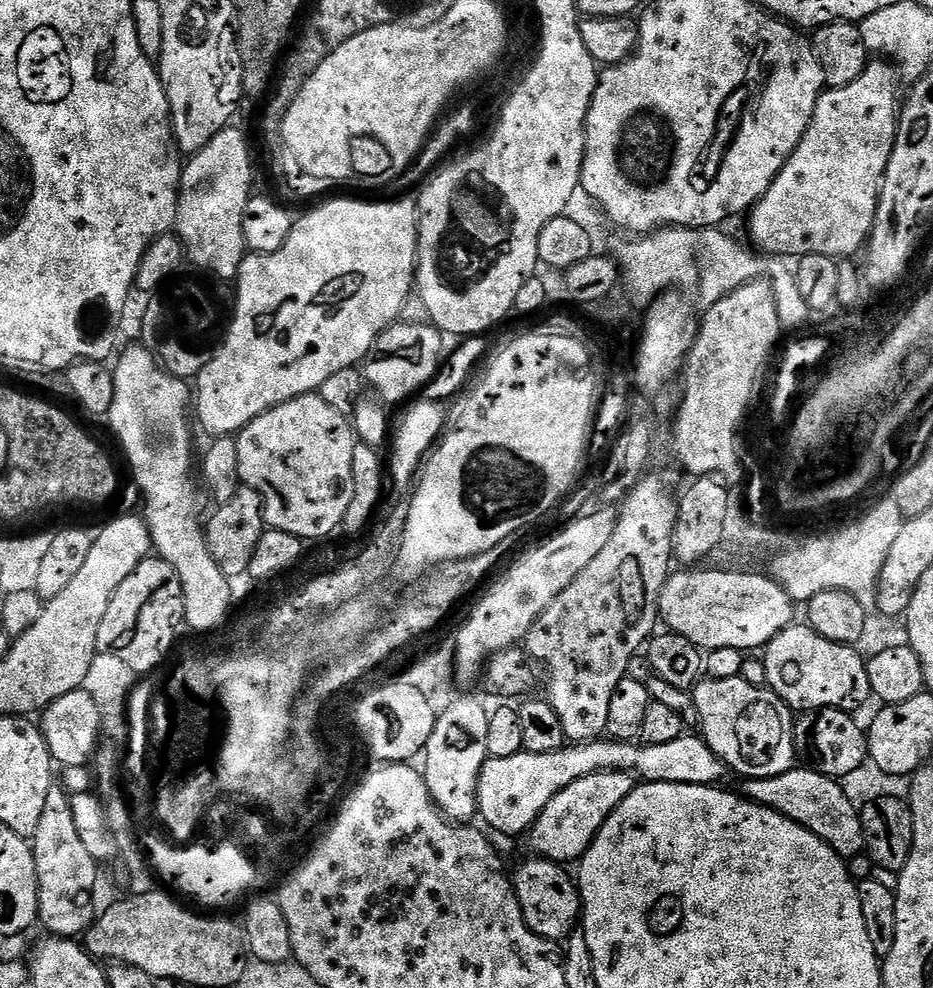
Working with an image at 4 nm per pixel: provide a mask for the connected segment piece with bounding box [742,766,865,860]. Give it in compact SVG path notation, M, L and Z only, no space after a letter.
M793 766L786 774L778 774L774 778L761 780L745 779L743 784L744 799L766 806L798 822L820 840L826 841L841 856L841 859L849 860L863 853L864 831L859 809L848 801L837 779L822 775L807 766Z

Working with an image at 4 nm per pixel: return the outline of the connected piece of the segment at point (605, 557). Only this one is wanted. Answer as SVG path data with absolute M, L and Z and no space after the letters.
M651 474L637 480L634 487L630 489L628 495L624 497L619 505L616 529L610 538L610 542L606 542L606 547L598 553L598 558L594 558L594 562L590 562L590 566L586 566L586 570L582 570L582 574L578 574L578 578L574 578L574 582L570 582L570 586L566 586L566 590L562 590L562 594L558 594L558 598L554 598L554 602L550 602L550 606L546 606L546 610L536 619L534 626L530 626L526 637L527 655L537 665L544 664L545 670L548 671L548 693L546 693L546 699L548 705L554 710L554 714L558 714L558 718L562 722L562 730L569 741L587 742L589 740L599 740L607 733L606 718L610 718L610 698L613 696L614 690L618 690L618 682L622 682L625 676L629 675L631 668L628 667L631 666L632 659L636 656L636 651L639 648L641 651L647 645L653 633L657 631L656 624L658 625L658 617L660 615L660 595L674 568L677 503L677 497L675 495L672 497L672 484L670 481L663 480L660 476L651 476Z

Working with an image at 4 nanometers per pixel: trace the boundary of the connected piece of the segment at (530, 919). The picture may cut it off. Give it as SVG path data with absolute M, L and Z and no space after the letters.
M537 855L531 859L522 861L516 868L516 876L514 872L511 877L512 887L516 889L516 897L526 918L526 926L547 940L567 941L568 935L577 931L582 920L582 901L577 881L563 864Z

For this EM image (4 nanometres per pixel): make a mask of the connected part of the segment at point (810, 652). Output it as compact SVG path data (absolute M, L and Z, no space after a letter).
M793 622L770 641L762 652L767 687L797 713L817 712L819 708L840 708L855 713L873 699L868 665L855 647L830 642L804 622Z

